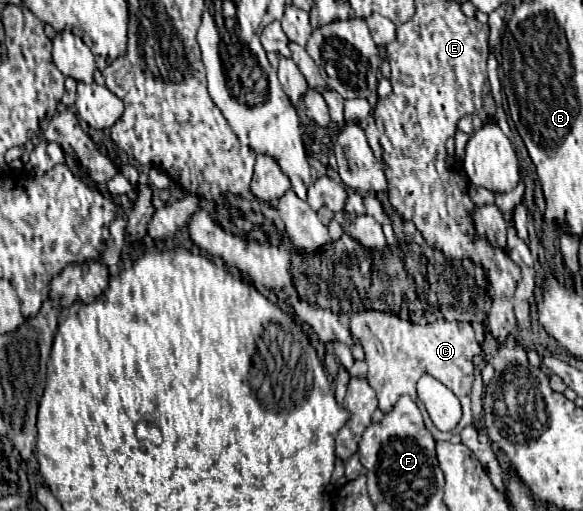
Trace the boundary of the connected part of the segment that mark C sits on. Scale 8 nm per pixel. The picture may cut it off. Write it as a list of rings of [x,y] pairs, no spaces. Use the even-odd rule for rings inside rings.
[[[361,311],[361,313],[351,315],[351,321],[365,321],[365,323],[359,323],[363,327],[353,325],[351,333],[355,337],[359,337],[363,349],[365,349],[365,359],[369,363],[367,381],[377,391],[379,409],[383,413],[389,413],[401,395],[409,395],[419,405],[423,419],[425,419],[425,427],[431,431],[431,435],[435,439],[443,439],[443,441],[449,441],[453,435],[459,435],[465,427],[469,427],[473,423],[473,415],[471,415],[471,385],[473,385],[473,377],[475,377],[473,357],[483,355],[484,350],[477,343],[474,330],[471,329],[469,323],[447,321],[447,319],[442,318],[422,326],[399,319],[397,315],[391,315],[391,313],[381,313],[381,311]],[[423,373],[439,377],[439,381],[443,385],[447,385],[457,395],[457,399],[461,401],[463,419],[459,421],[459,427],[455,431],[441,433],[431,423],[425,407],[417,399],[415,383]]]

